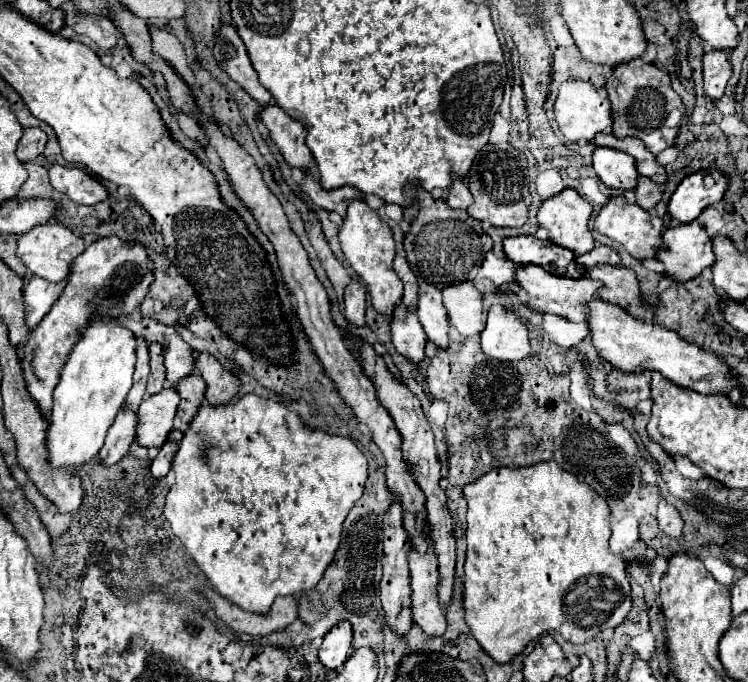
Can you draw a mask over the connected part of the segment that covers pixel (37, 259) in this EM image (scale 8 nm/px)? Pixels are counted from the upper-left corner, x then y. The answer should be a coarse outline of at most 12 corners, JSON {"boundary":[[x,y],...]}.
{"boundary":[[60,223],[20,235],[18,257],[42,279],[64,281],[84,241]]}

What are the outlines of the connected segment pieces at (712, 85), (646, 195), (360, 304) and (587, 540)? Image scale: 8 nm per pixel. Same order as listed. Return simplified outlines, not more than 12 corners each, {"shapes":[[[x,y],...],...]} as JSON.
{"shapes":[[[724,51],[704,55],[704,91],[724,97],[732,65]],[[640,177],[634,195],[650,211],[662,199],[662,187]],[[358,281],[344,287],[346,321],[362,327],[366,287]],[[554,461],[464,485],[466,623],[498,663],[632,609],[610,507]]]}

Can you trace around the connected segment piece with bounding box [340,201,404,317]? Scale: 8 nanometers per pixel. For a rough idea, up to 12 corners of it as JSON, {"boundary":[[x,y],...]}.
{"boundary":[[352,201],[340,245],[372,305],[392,315],[402,281],[392,231]]}

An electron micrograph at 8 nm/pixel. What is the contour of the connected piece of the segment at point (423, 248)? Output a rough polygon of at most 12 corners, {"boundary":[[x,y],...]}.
{"boundary":[[420,199],[404,237],[424,283],[466,281],[492,251],[482,223]]}

